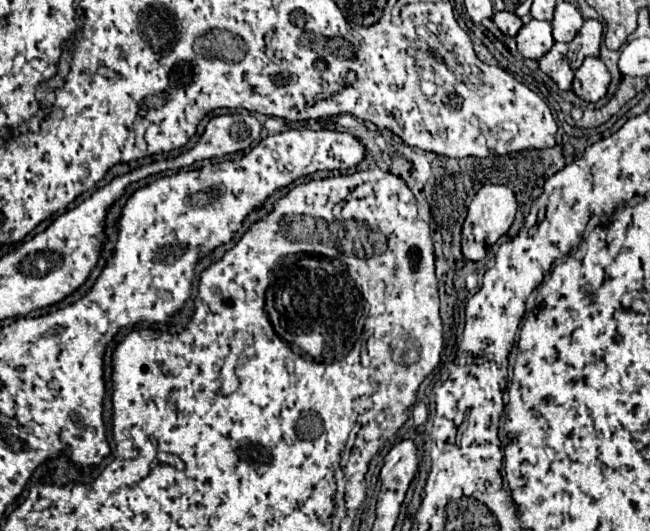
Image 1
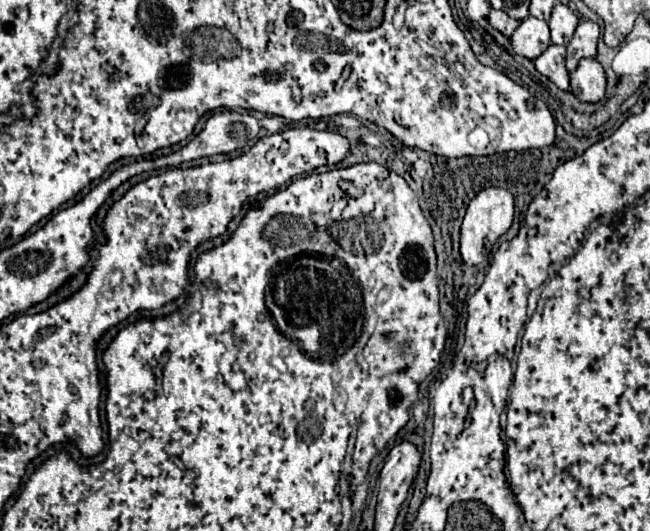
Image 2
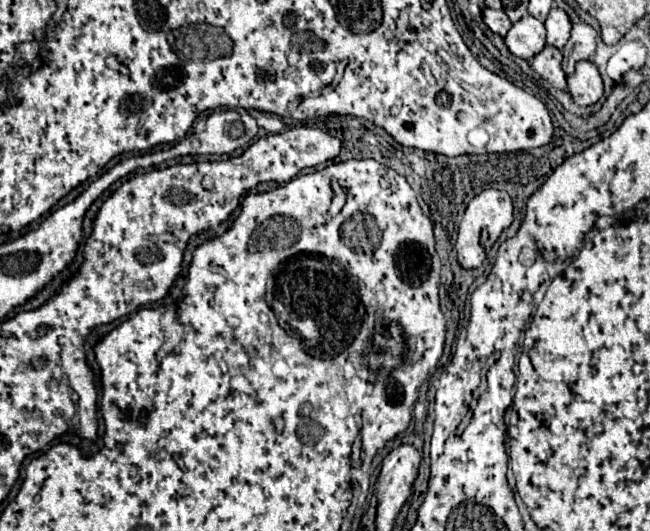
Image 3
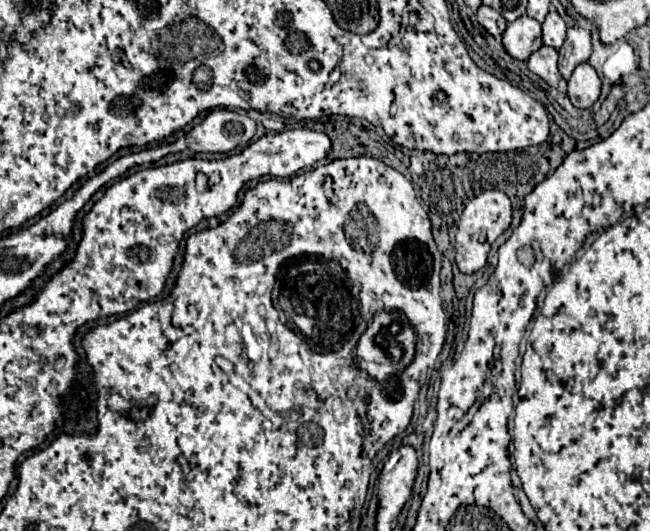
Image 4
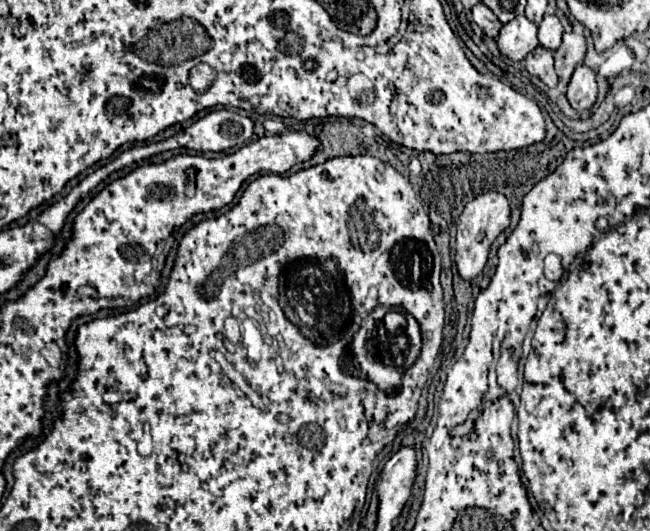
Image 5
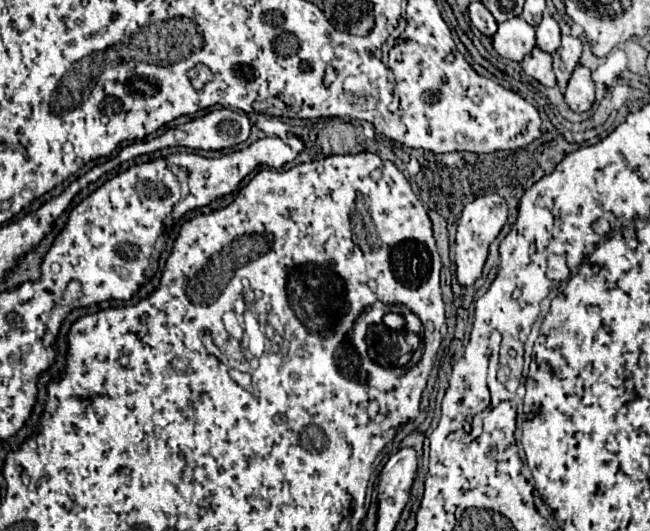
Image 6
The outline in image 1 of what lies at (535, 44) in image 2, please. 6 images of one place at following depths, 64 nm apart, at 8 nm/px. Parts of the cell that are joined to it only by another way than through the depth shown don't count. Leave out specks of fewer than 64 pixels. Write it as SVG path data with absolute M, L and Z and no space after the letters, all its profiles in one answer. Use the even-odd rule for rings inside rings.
M530 20L528 24L524 24L518 32L518 36L514 38L516 40L516 46L518 46L518 52L524 56L524 58L532 58L532 60L538 60L540 56L544 56L552 44L554 44L554 38L552 38L552 24L550 22L540 22L540 20Z

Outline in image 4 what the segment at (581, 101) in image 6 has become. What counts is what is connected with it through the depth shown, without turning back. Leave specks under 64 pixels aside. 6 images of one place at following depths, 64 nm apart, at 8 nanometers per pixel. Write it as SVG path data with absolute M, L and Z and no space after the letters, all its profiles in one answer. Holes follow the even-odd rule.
M578 64L568 80L568 98L578 110L590 108L600 96L600 78L590 64Z

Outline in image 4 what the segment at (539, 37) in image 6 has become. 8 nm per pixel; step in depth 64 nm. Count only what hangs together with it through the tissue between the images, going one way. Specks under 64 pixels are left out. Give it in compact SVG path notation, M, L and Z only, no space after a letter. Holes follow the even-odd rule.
M548 12L546 20L542 22L542 42L544 46L552 46L552 48L560 48L566 40L566 24L564 20L558 16L558 12Z

